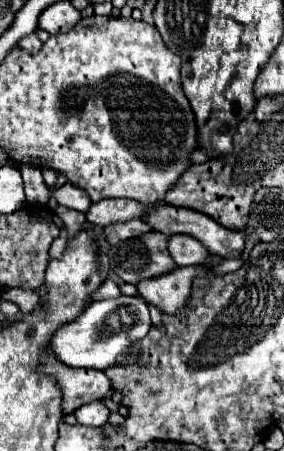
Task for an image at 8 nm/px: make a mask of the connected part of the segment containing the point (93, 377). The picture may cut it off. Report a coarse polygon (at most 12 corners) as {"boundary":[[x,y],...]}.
{"boundary":[[44,362],[62,390],[62,414],[102,400],[112,388],[102,370]]}

